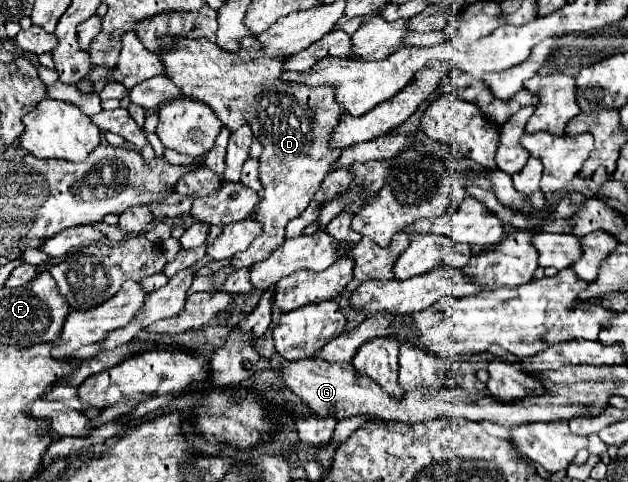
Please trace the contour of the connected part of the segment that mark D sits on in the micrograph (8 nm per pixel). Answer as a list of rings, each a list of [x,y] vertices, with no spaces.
[[[179,39],[179,47],[167,47],[167,53],[159,59],[167,69],[167,77],[183,95],[207,103],[229,131],[249,123],[253,135],[263,145],[259,159],[263,199],[255,209],[255,219],[263,223],[263,235],[253,239],[247,251],[233,255],[231,261],[233,269],[251,267],[285,243],[285,225],[307,209],[323,179],[333,171],[343,149],[333,149],[329,139],[345,111],[341,111],[341,103],[333,99],[329,87],[281,83],[287,57],[247,59],[221,51],[221,47],[207,39]]]

